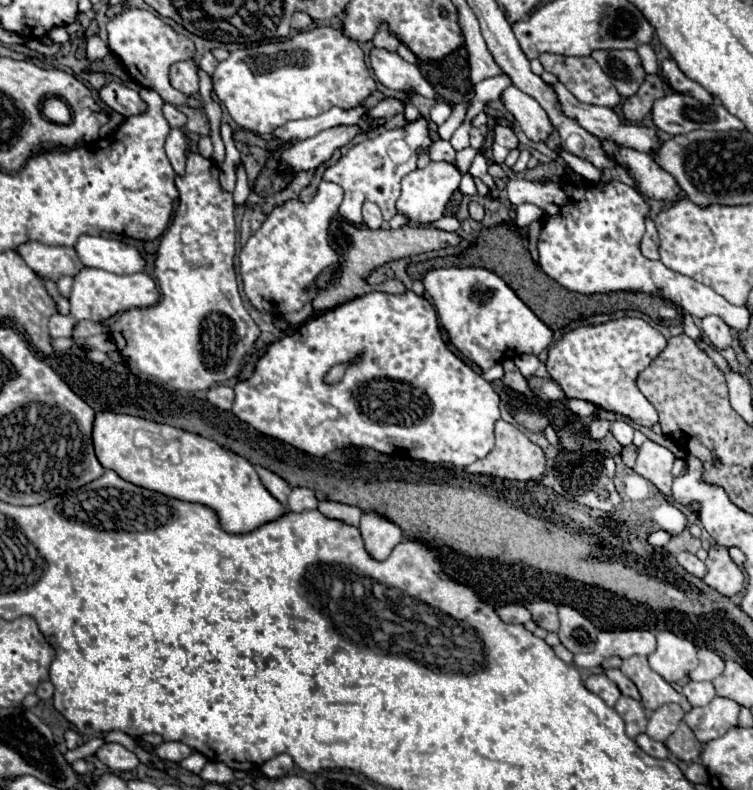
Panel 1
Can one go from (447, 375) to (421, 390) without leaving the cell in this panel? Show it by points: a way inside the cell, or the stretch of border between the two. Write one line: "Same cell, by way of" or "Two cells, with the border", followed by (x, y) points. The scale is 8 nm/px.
Same cell, by way of (442, 371)

